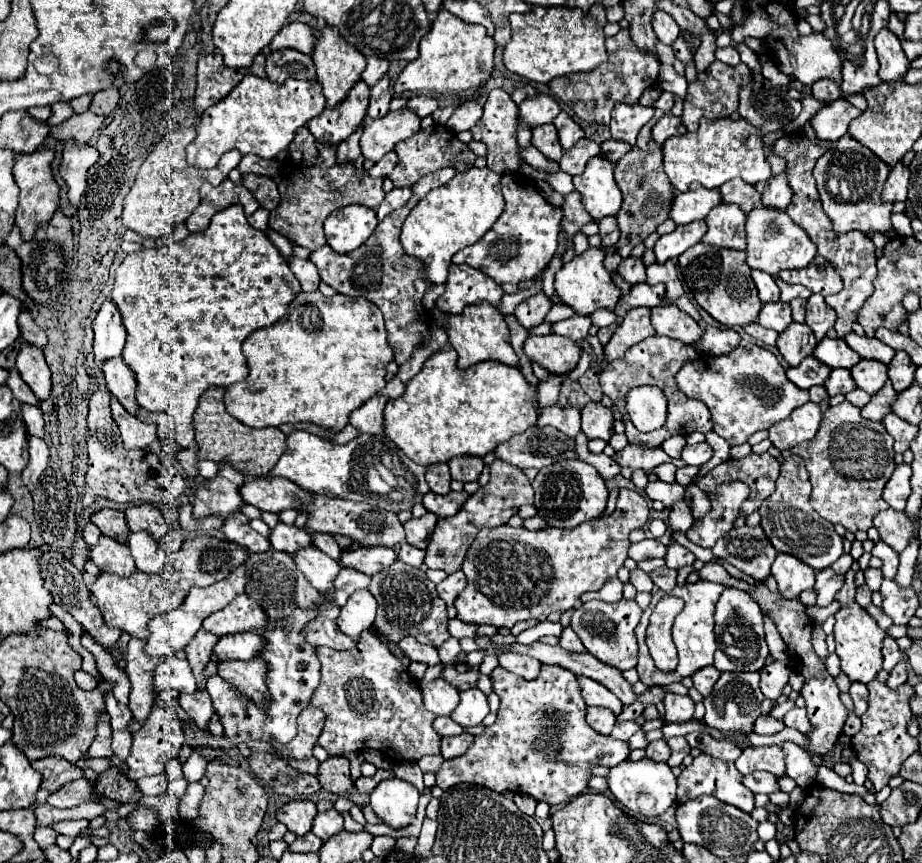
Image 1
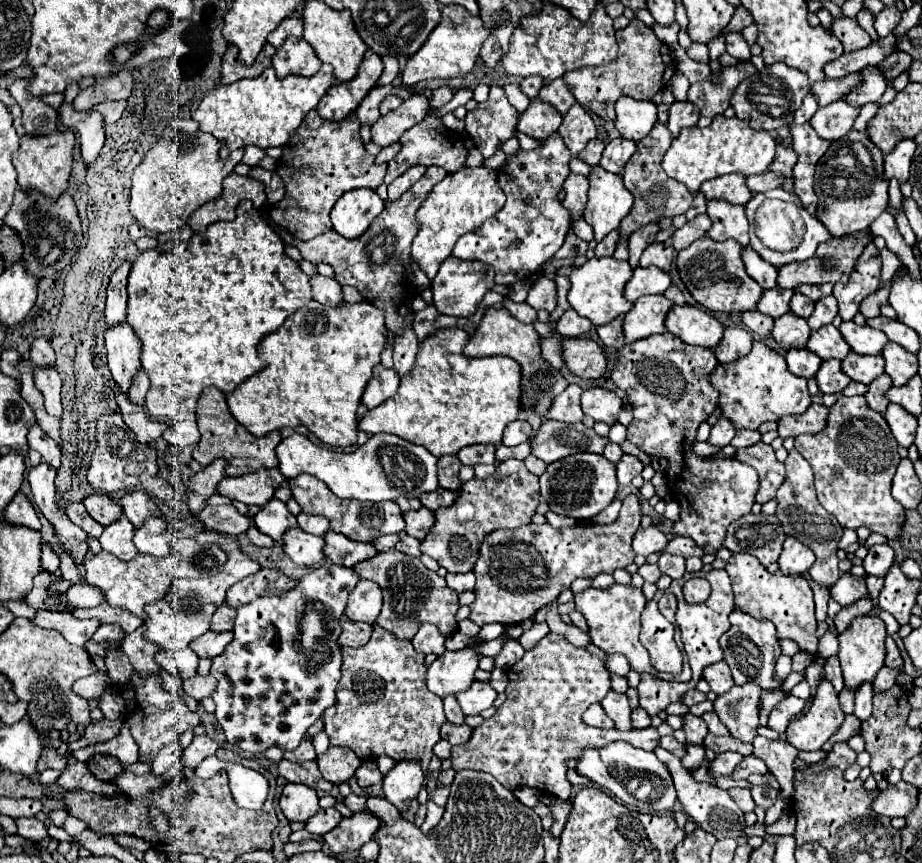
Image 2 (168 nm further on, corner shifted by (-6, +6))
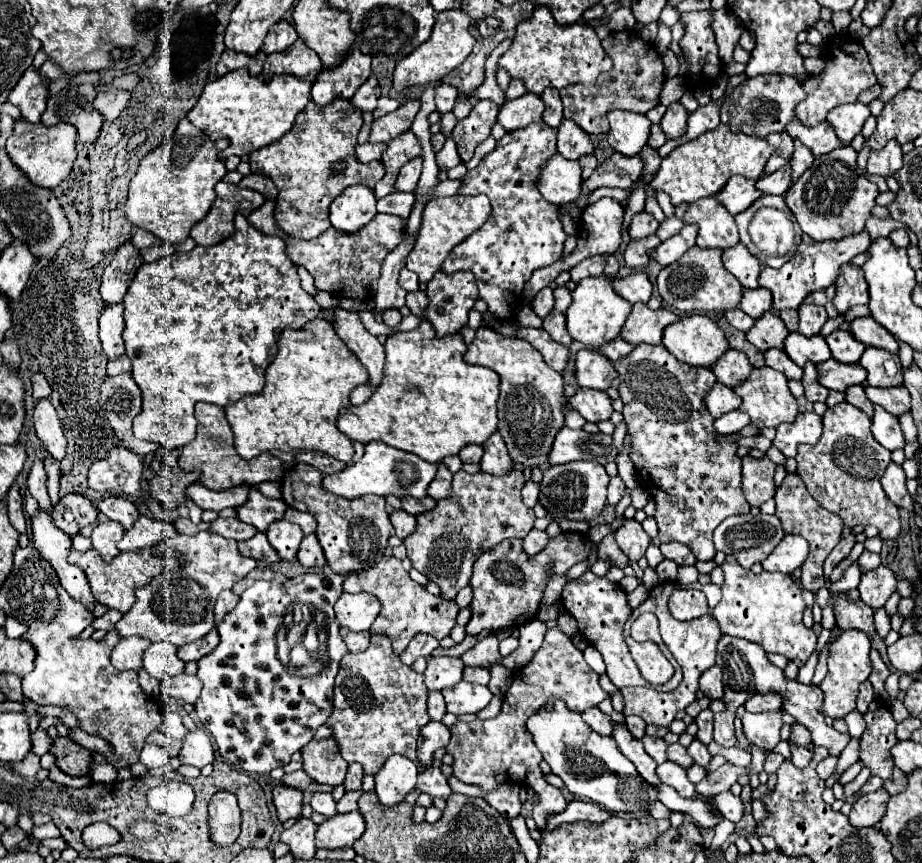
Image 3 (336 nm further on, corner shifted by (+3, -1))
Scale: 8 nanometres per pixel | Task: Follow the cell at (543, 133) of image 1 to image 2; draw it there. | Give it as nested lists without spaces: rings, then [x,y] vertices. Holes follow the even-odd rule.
[[[532,99],[528,109],[524,113],[520,113],[518,119],[518,131],[534,137],[534,139],[544,139],[548,135],[552,135],[554,131],[558,131],[562,123],[562,115],[556,113],[556,109],[540,99]]]

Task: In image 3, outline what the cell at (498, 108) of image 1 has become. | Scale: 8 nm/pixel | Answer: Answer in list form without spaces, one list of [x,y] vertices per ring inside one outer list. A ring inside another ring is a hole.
[[[479,100],[473,106],[471,114],[455,124],[453,138],[463,162],[469,162],[475,148],[491,136],[491,128],[497,122],[497,112],[499,106],[493,100]]]

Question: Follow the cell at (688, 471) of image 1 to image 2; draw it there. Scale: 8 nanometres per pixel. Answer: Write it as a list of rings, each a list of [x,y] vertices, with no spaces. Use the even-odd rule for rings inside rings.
[[[736,431],[736,437],[732,441],[734,441],[734,445],[738,445],[742,441],[740,447],[750,447],[750,445],[754,445],[754,443],[760,441],[760,433],[758,431]]]

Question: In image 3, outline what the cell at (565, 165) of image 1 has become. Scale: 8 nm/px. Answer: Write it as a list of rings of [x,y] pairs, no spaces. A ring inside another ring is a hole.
[[[591,154],[591,156],[581,156],[579,158],[579,164],[581,164],[581,168],[583,168],[583,180],[587,180],[591,174],[593,174],[593,170],[595,170],[595,166],[597,166],[597,158],[595,158],[595,154]]]

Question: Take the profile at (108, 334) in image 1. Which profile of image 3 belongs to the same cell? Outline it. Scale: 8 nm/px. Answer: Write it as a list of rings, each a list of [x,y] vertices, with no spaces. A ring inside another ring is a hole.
[[[131,242],[123,244],[117,250],[113,262],[103,272],[103,280],[101,280],[101,288],[99,288],[105,304],[119,304],[123,300],[123,296],[141,264],[143,264],[143,260],[141,260],[139,252],[131,246]]]

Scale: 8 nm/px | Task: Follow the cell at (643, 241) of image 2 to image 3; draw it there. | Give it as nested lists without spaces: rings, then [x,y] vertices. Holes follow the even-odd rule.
[[[639,212],[633,216],[631,226],[629,226],[629,238],[631,240],[641,240],[647,236],[653,236],[657,230],[657,220],[651,218],[647,212]]]

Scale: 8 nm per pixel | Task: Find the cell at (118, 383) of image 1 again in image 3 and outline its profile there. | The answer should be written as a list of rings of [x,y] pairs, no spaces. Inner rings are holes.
[[[123,304],[107,306],[99,318],[99,338],[103,344],[103,352],[109,360],[115,360],[125,354],[125,342],[121,336],[123,328]]]

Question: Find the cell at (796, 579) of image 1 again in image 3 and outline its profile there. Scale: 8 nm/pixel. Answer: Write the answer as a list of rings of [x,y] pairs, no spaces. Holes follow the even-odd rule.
[[[785,534],[785,538],[779,542],[779,546],[765,558],[763,570],[777,570],[783,574],[791,574],[793,570],[801,568],[807,560],[809,544],[801,536]]]

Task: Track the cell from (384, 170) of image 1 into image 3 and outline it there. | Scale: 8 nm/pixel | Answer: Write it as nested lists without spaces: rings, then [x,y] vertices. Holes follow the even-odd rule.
[[[363,144],[363,146],[357,146],[357,156],[363,164],[367,162],[373,162],[373,160],[381,160],[381,154],[387,150],[387,144]]]

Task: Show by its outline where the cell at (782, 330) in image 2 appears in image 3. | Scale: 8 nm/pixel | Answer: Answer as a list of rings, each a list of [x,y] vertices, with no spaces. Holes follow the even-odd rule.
[[[765,312],[755,322],[755,326],[747,332],[747,340],[753,342],[763,352],[767,348],[783,350],[787,336],[789,336],[789,332],[787,332],[787,328],[783,328],[783,320],[779,320],[779,316],[773,312]]]

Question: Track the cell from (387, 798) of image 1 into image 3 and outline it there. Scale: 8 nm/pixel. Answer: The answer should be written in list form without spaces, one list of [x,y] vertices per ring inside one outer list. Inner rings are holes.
[[[391,756],[385,766],[375,774],[375,792],[379,802],[393,808],[405,800],[405,796],[415,788],[417,764],[405,756]]]

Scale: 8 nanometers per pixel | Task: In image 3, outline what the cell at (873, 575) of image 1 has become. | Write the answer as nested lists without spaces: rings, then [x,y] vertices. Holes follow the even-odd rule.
[[[865,550],[865,552],[859,556],[857,564],[859,564],[859,570],[861,570],[861,572],[871,572],[871,570],[875,570],[875,568],[881,564],[881,560],[879,560],[879,554],[873,554],[873,552],[867,552],[867,550]]]

